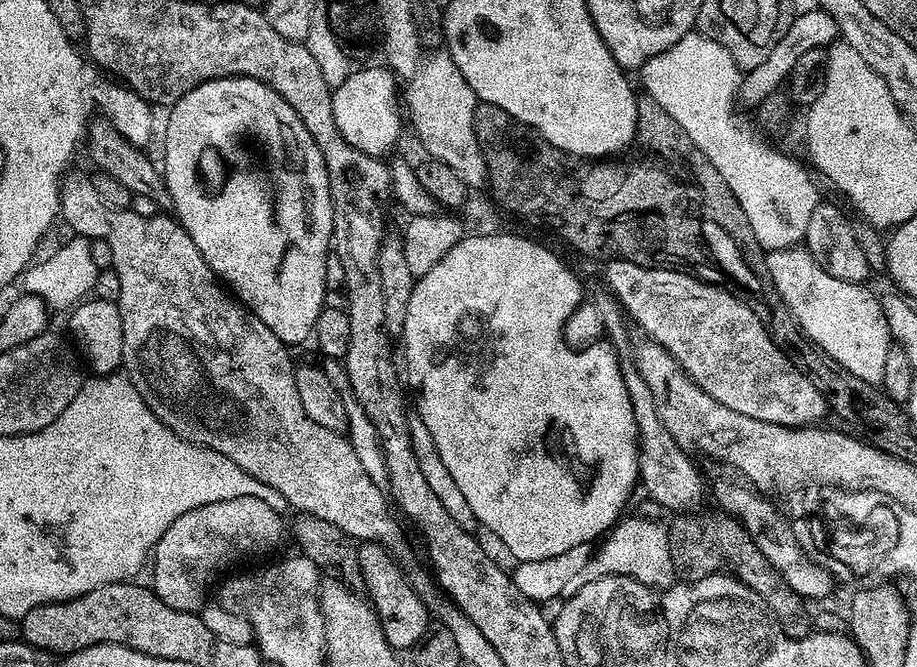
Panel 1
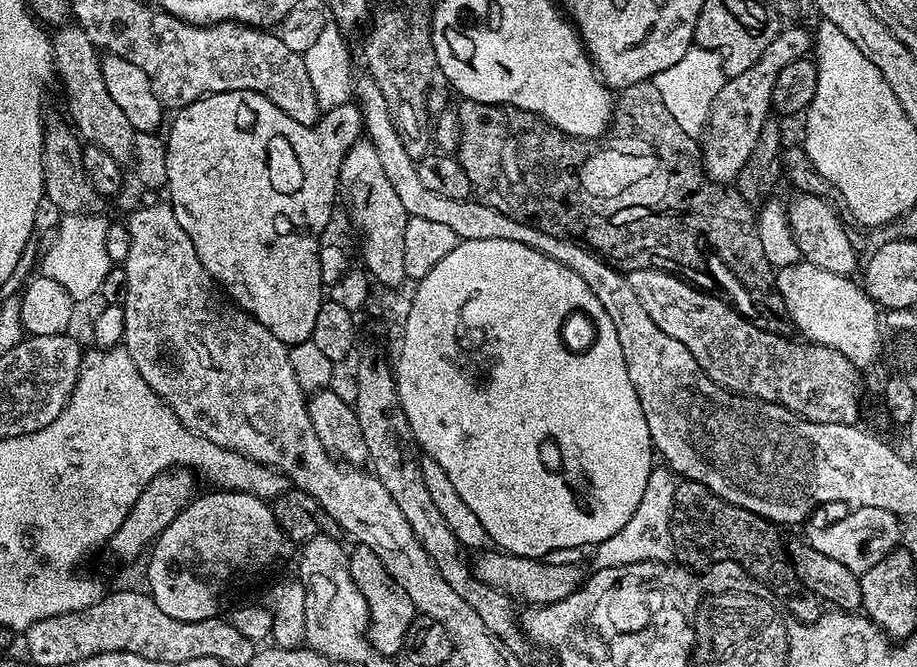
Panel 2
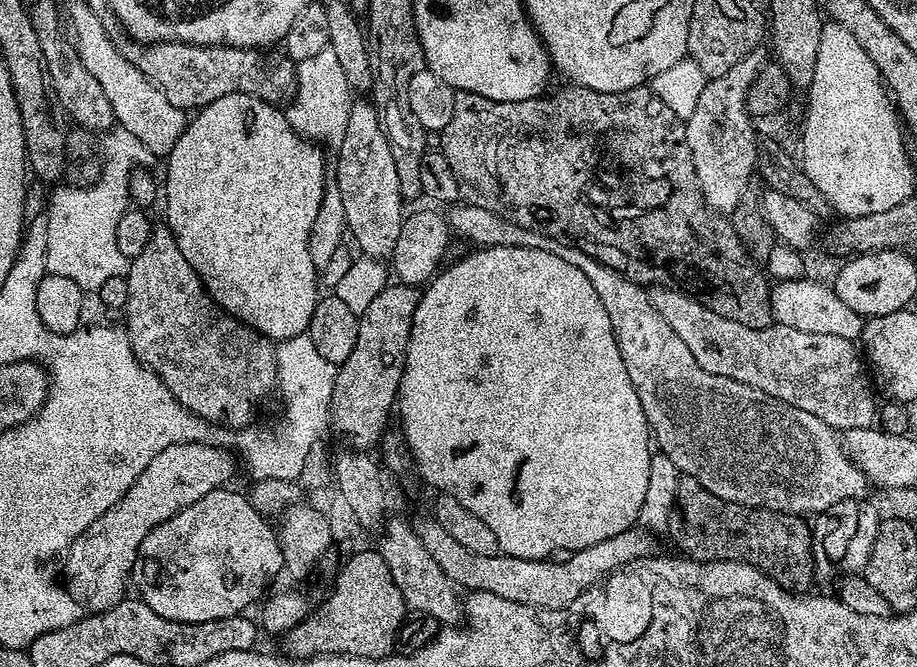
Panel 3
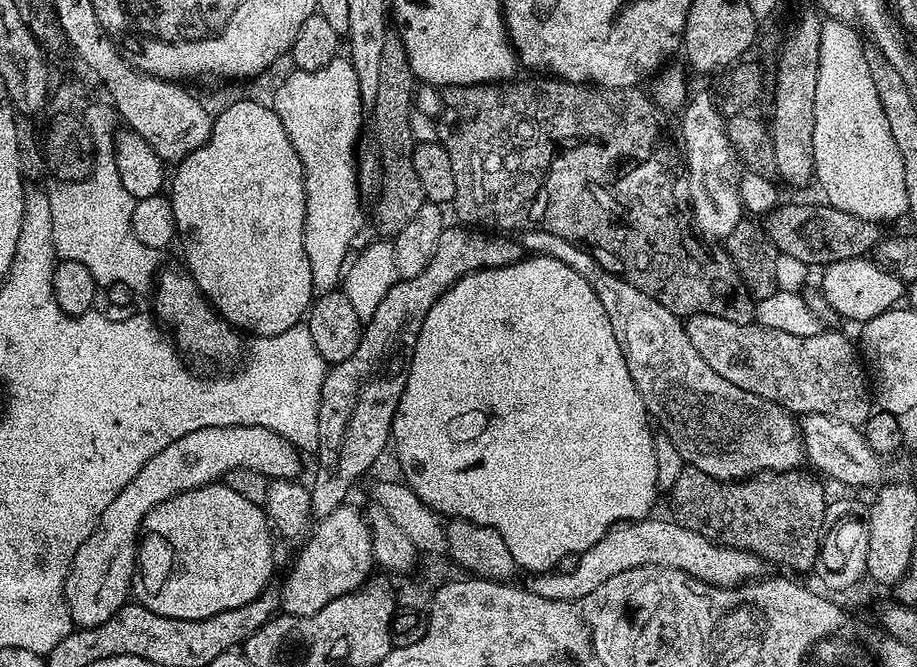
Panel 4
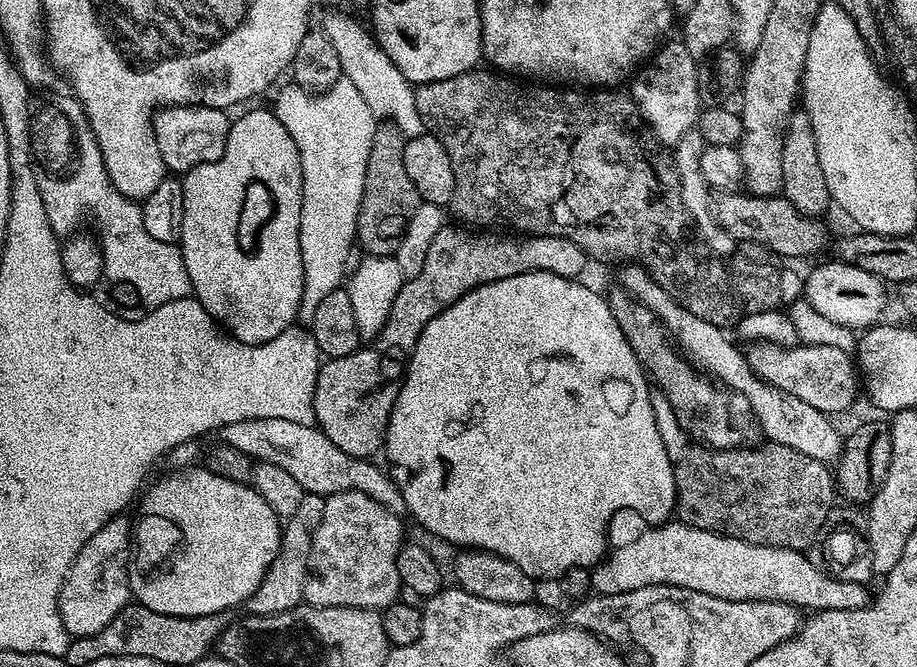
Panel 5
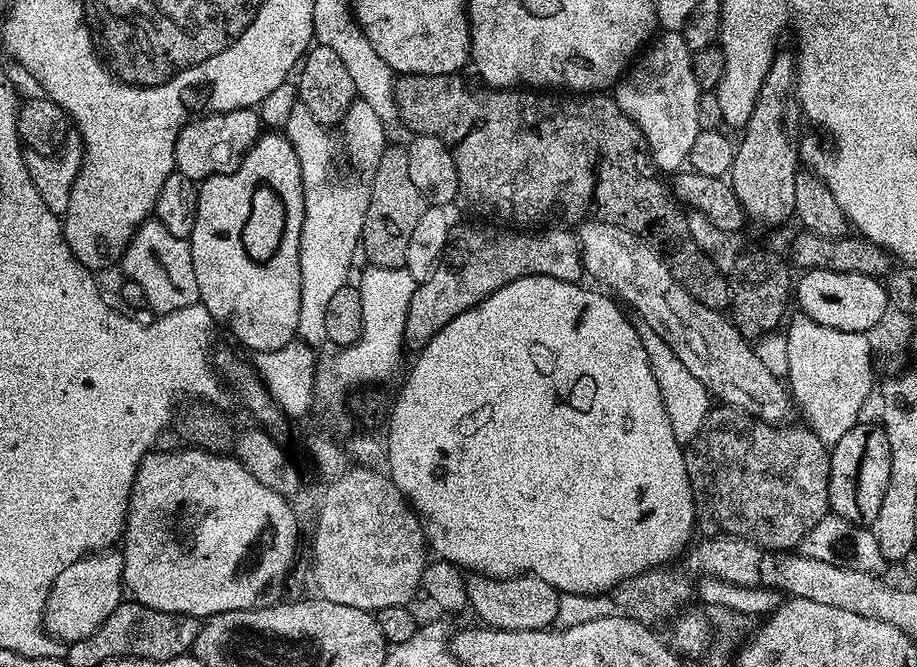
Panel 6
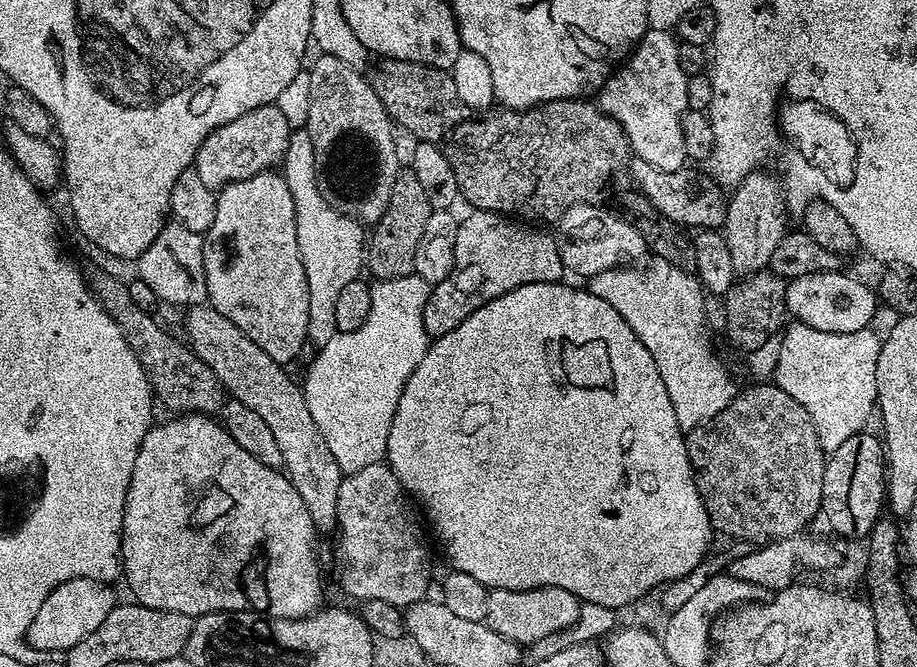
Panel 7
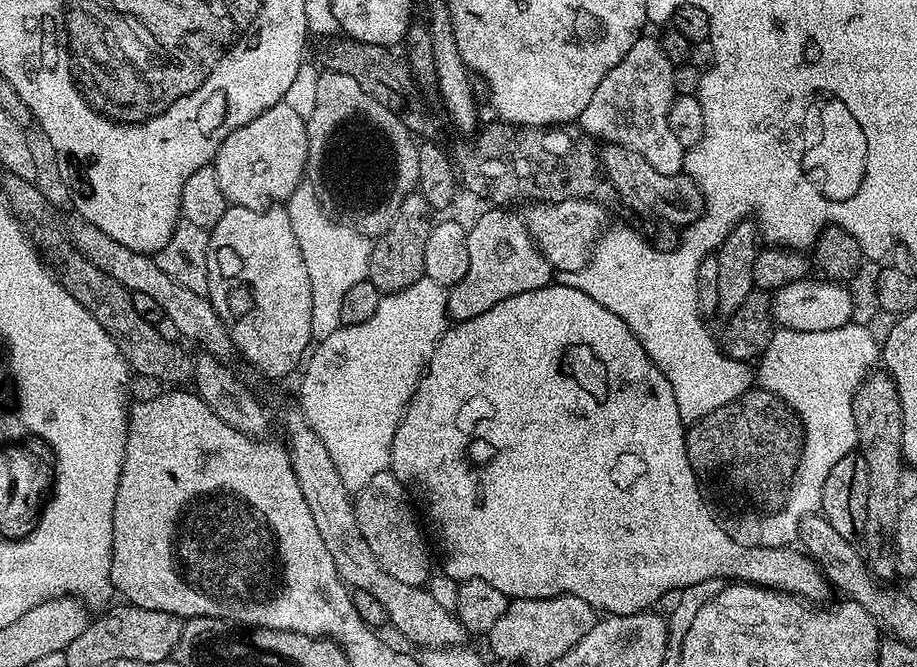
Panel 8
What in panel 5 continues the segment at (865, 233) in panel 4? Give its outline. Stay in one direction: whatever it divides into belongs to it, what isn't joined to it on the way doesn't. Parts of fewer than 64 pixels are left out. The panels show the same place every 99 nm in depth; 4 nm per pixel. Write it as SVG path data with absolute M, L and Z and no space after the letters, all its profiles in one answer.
M744 190L716 192L712 201L712 215L737 242L761 244L780 258L785 258L784 256L816 256L828 244L828 228L823 224L825 221L794 210L792 203L783 194L755 196Z

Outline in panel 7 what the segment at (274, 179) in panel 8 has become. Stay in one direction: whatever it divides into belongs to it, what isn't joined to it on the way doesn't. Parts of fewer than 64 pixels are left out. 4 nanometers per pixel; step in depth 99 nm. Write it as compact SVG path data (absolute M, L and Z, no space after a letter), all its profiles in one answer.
M275 104L258 106L234 122L226 122L204 139L196 152L194 167L205 186L219 190L239 180L250 178L259 172L275 169L286 154L290 129L286 118Z

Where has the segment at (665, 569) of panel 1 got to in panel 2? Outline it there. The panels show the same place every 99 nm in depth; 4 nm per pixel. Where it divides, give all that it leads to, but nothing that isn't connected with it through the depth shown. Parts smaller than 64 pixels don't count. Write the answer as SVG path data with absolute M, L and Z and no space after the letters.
M667 466L653 467L650 478L646 478L646 490L642 494L642 502L638 502L638 510L634 510L630 522L618 530L610 538L595 545L596 568L613 568L626 566L634 562L658 562L666 564L676 560L674 542L670 534L670 518L674 514L674 490L678 477Z

